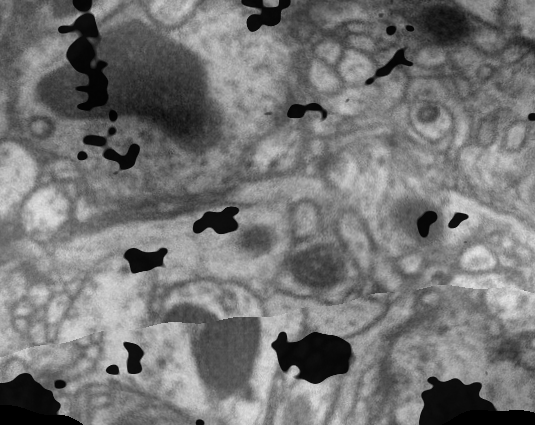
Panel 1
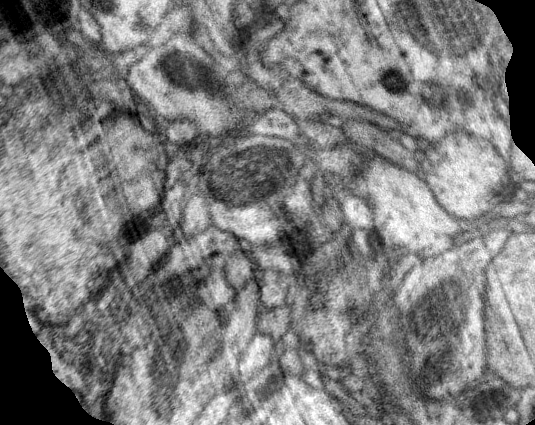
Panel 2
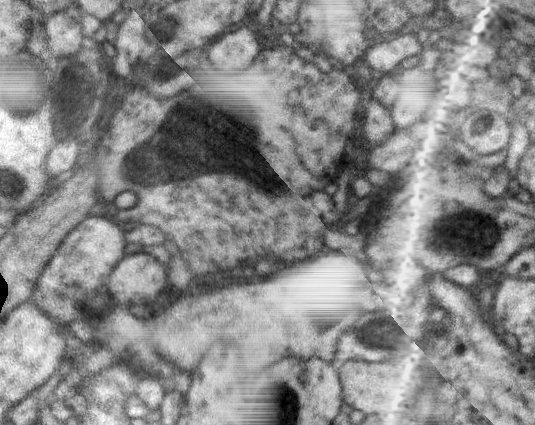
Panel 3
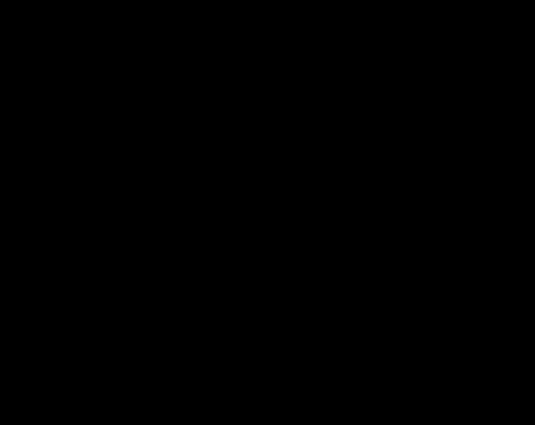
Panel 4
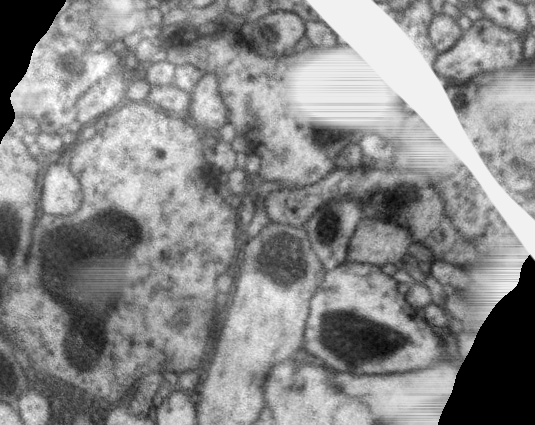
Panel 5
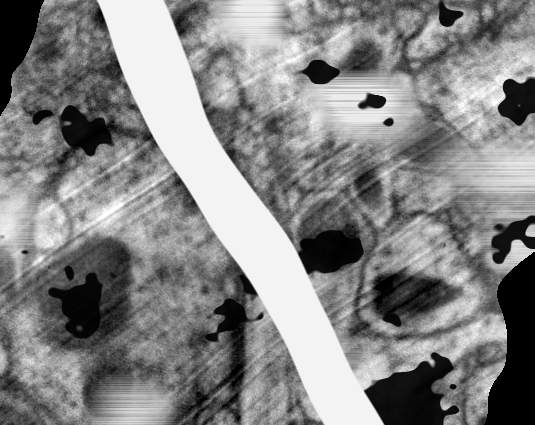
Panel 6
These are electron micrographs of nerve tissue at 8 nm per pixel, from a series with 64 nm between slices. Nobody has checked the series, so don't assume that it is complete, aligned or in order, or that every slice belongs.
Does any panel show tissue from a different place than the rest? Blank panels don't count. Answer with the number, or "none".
2

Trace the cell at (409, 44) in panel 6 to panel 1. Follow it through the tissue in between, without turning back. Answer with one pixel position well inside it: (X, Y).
(528, 302)

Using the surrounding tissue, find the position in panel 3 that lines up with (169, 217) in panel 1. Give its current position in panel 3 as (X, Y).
(260, 283)

